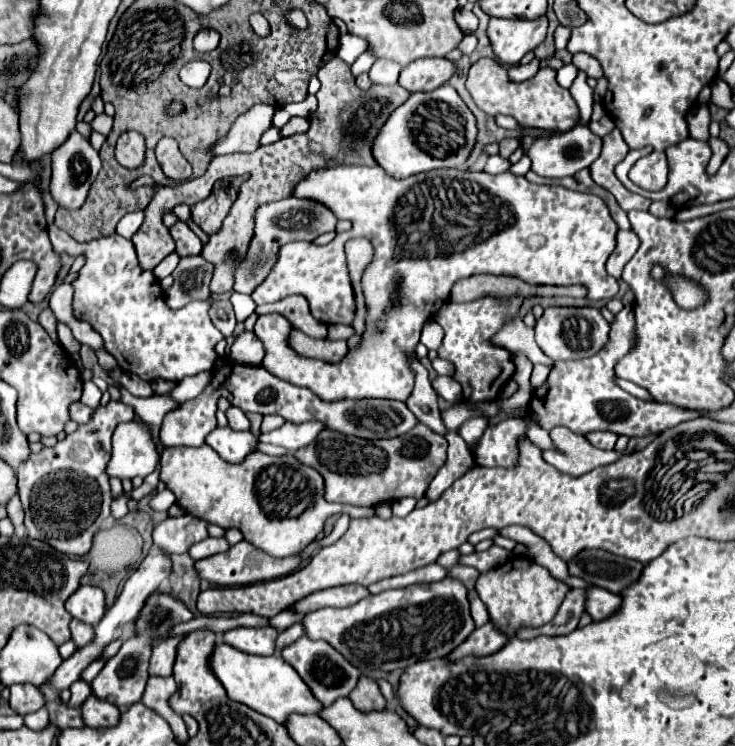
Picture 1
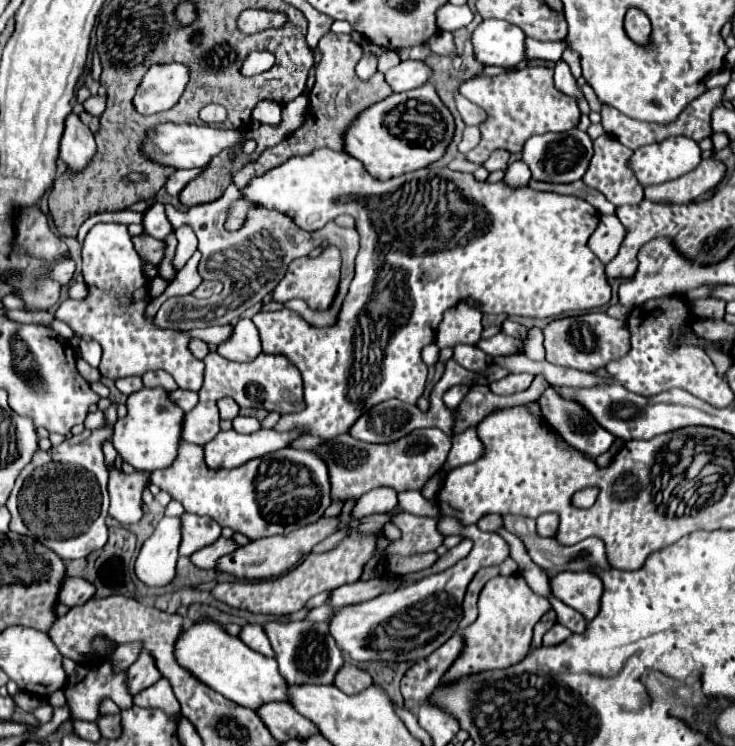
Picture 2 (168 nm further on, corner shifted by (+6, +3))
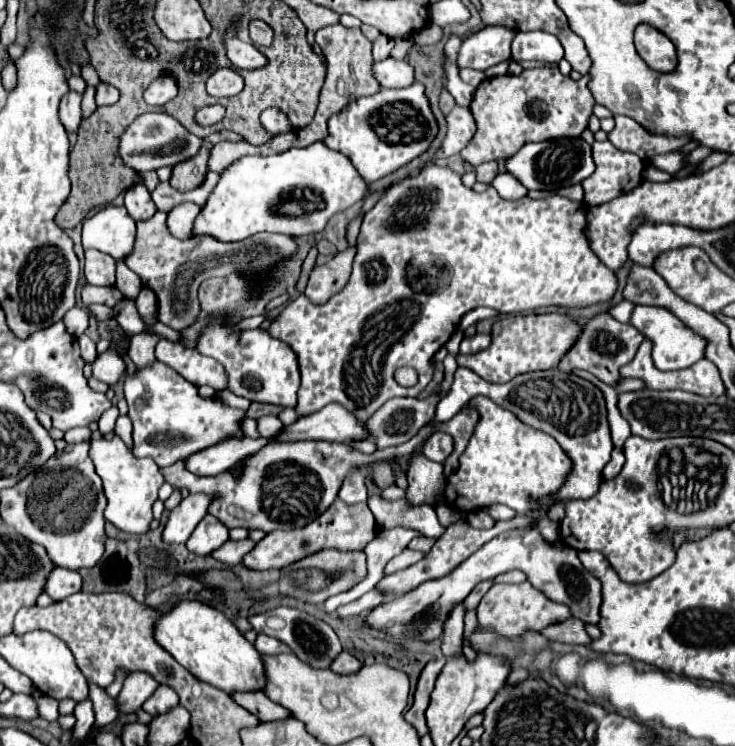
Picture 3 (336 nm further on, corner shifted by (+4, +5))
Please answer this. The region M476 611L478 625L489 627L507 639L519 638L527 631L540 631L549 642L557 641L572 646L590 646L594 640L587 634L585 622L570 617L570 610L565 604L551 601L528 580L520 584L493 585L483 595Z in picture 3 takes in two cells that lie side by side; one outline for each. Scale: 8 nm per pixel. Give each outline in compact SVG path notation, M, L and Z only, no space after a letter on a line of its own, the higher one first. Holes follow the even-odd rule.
M525 580L520 584L496 584L485 592L477 606L478 625L493 629L503 638L519 638L527 631L543 631L546 627L566 621L570 617L570 610L563 603L556 603L548 599L544 593L535 589Z
M573 617L567 618L566 621L554 623L540 633L549 641L557 641L568 645L590 646L593 638L587 634L586 624L580 619Z

